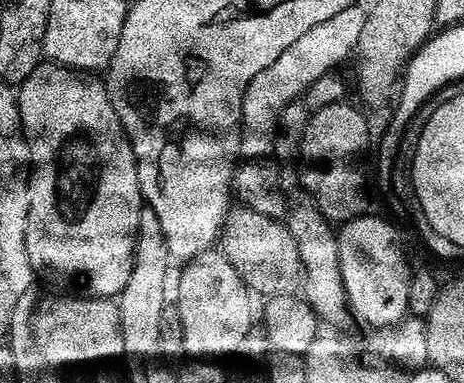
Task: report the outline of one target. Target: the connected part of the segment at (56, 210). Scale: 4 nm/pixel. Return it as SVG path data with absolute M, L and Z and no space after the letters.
M41 63L26 80L19 82L16 105L20 109L20 127L24 131L24 142L28 145L30 172L28 174L28 218L26 219L26 255L30 255L30 263L37 274L45 273L48 277L57 277L60 281L81 281L87 292L93 297L115 298L126 287L126 279L130 279L130 271L134 263L134 247L138 219L142 208L140 184L134 151L124 134L122 123L114 111L114 103L108 94L108 86L99 76L83 69L71 69L55 63Z

